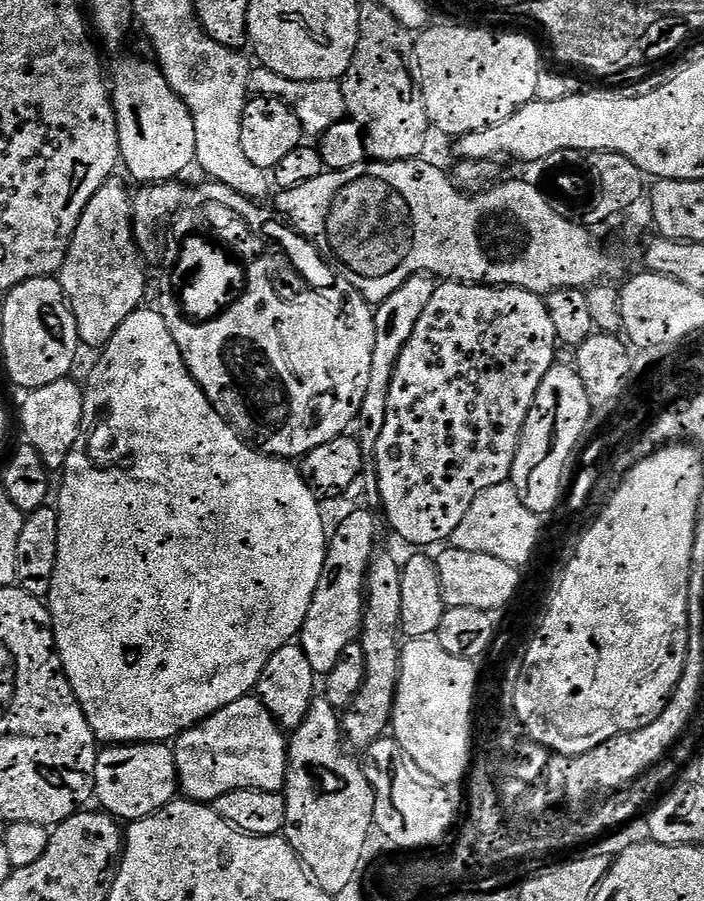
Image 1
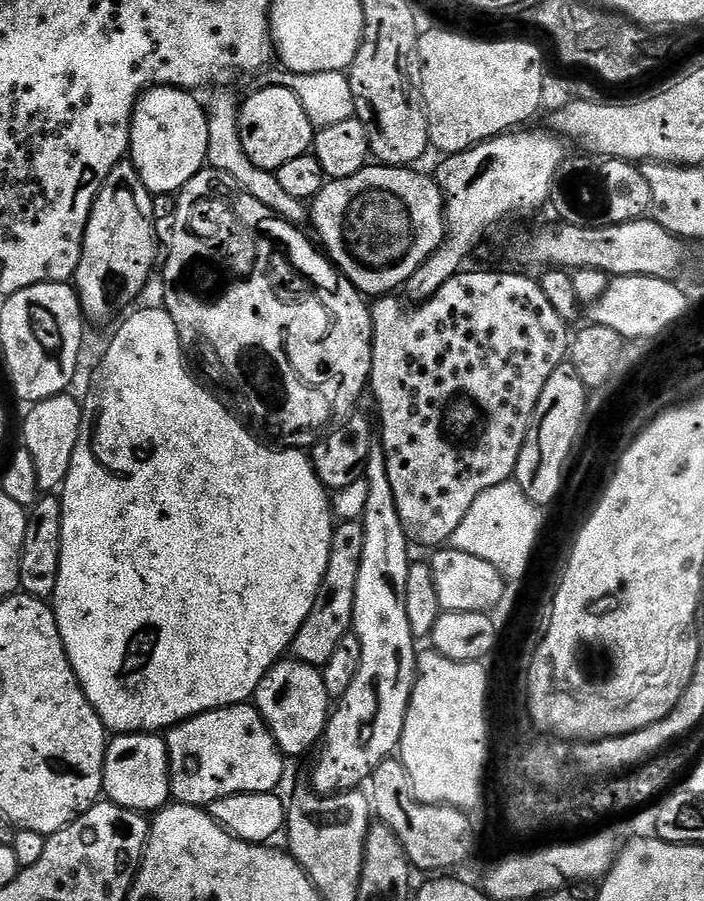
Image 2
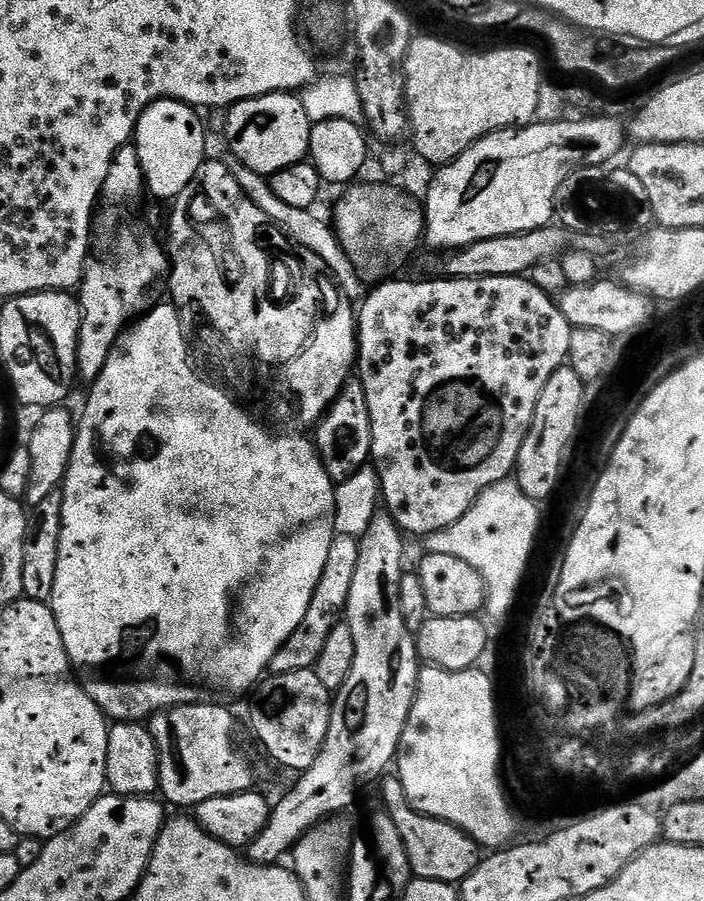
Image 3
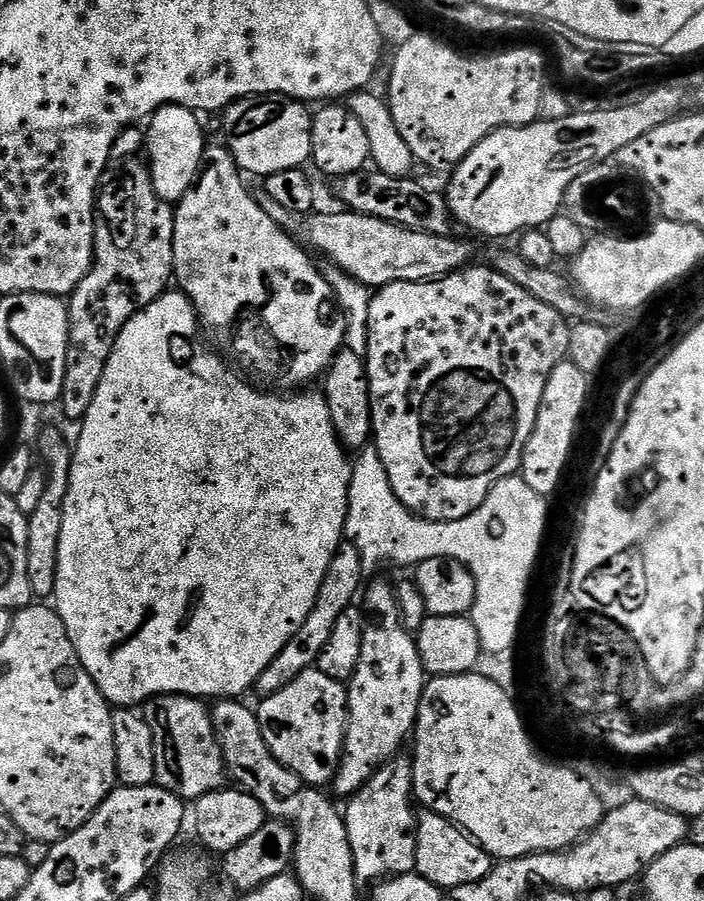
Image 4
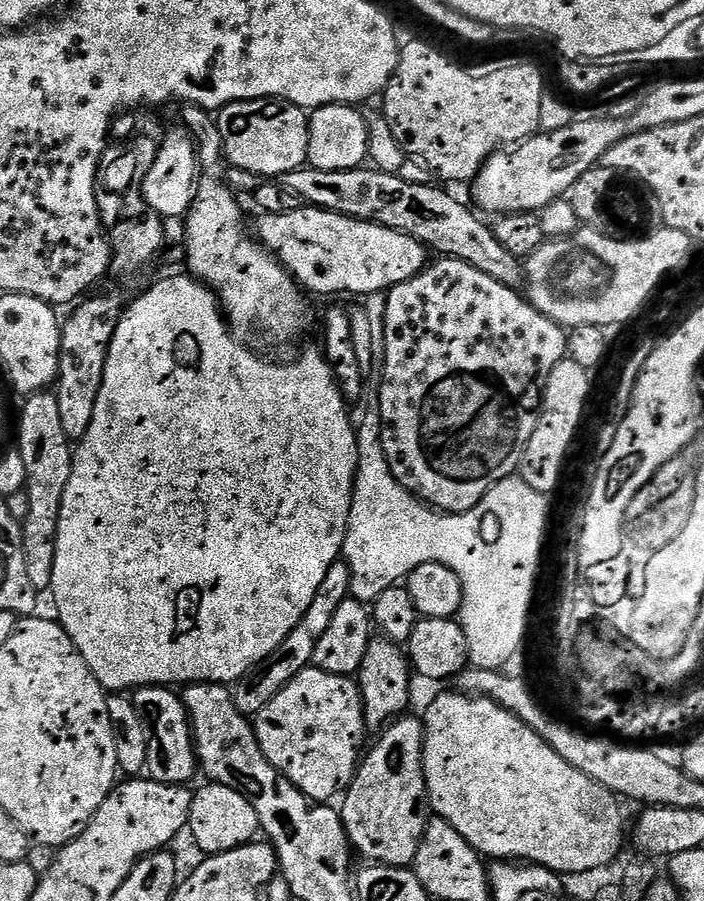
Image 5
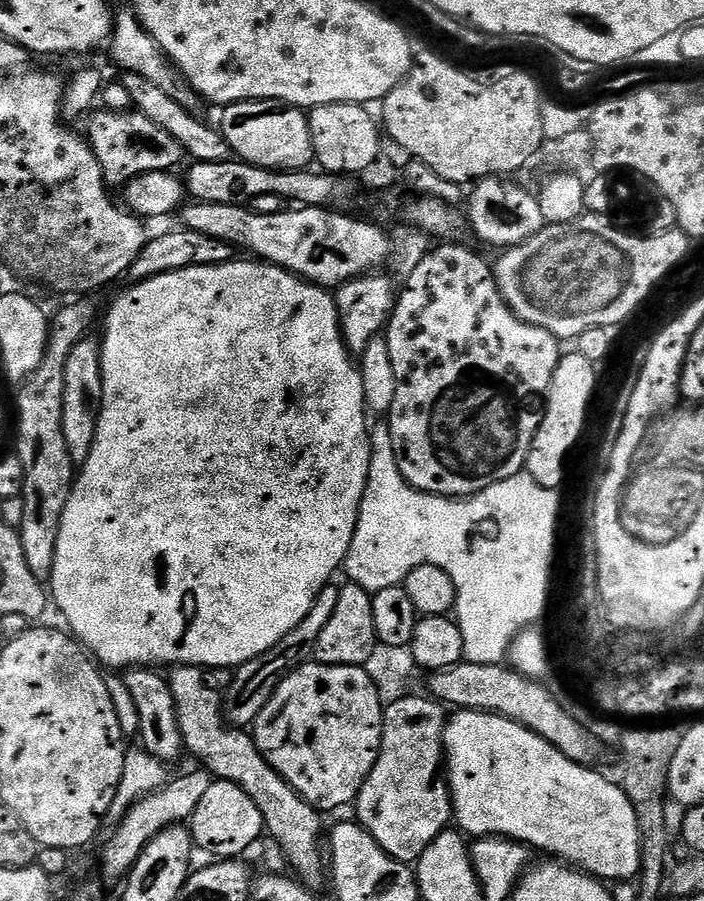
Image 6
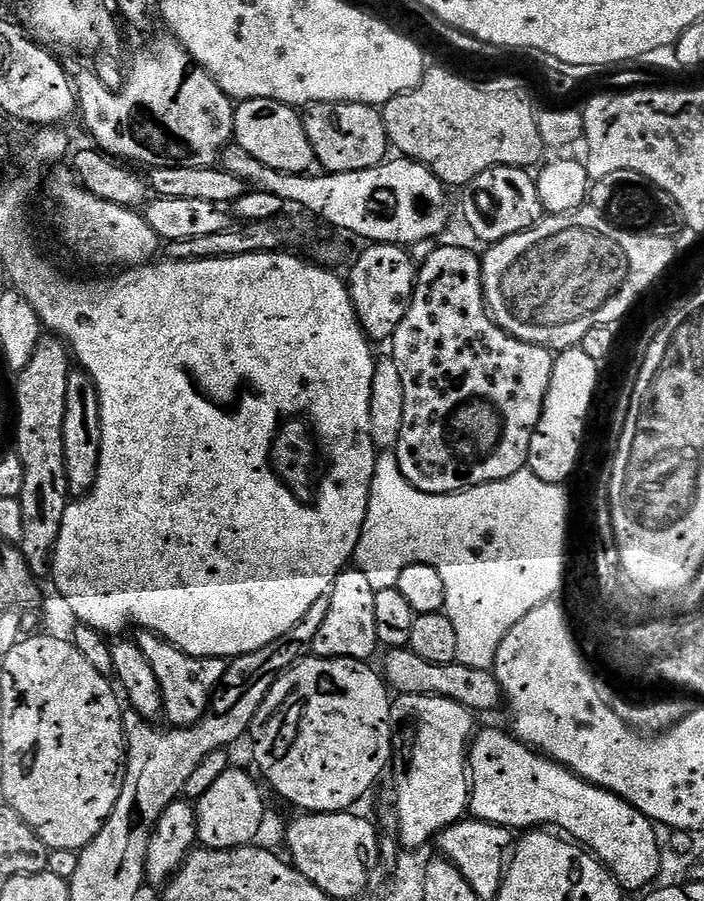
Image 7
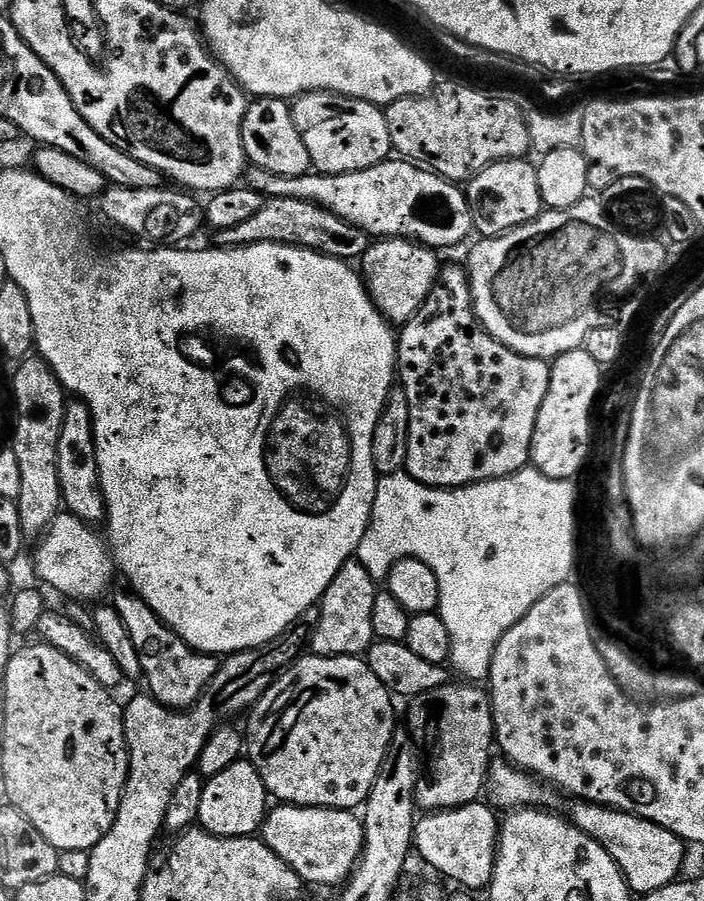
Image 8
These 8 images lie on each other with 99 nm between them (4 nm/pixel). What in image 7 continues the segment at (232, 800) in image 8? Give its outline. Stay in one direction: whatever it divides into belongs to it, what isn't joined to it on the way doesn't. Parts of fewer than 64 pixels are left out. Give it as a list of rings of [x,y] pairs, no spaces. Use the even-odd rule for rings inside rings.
[[[229,766],[222,778],[218,778],[218,782],[214,782],[214,786],[195,801],[198,818],[196,838],[203,847],[214,850],[247,848],[255,841],[252,839],[264,824],[264,796],[256,785],[257,777],[253,776],[236,766]]]

